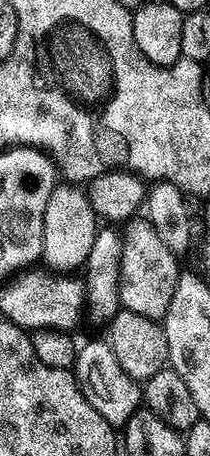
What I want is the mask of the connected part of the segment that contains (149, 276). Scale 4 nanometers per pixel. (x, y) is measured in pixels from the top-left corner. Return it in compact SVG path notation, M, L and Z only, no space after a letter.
M149 224L134 225L127 225L124 230L125 246L120 264L118 300L123 310L140 312L140 316L148 316L154 321L163 321L168 304L171 303L172 294L175 292L176 280L180 273L180 267L178 267L180 260L159 240Z

